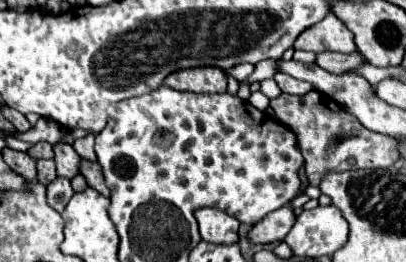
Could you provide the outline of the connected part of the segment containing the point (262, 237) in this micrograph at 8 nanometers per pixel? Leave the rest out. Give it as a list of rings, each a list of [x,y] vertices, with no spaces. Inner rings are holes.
[[[283,206],[271,214],[267,214],[261,222],[257,222],[253,226],[253,230],[249,232],[249,240],[251,242],[257,242],[257,244],[267,244],[267,242],[281,242],[283,238],[277,238],[279,236],[285,236],[291,226],[295,222],[295,214],[293,214],[293,208],[291,206]]]

